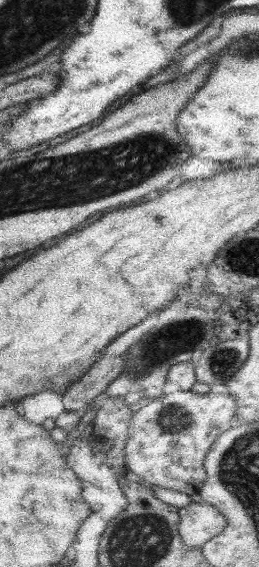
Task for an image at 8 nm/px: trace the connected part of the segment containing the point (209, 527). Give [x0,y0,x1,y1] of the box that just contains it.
[178,502,226,548]

